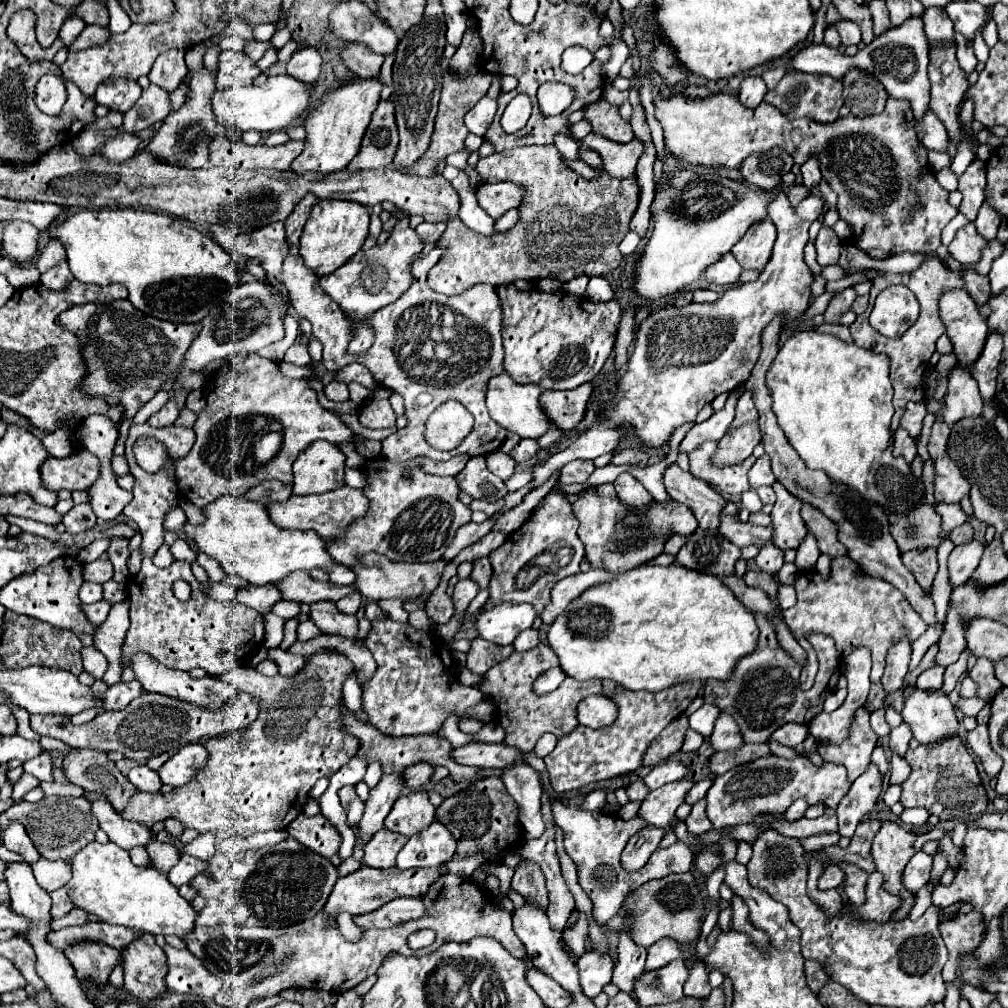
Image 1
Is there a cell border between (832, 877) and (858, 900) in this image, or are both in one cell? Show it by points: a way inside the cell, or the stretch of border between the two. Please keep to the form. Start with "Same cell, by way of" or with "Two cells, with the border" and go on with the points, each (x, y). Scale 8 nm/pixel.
Two cells, with the border (837, 864), (838, 867), (841, 867), (846, 874), (846, 878), (843, 885)

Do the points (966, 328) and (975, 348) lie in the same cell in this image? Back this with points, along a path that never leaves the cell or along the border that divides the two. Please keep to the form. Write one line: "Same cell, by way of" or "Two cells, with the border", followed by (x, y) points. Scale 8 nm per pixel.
Same cell, by way of (967, 338)

